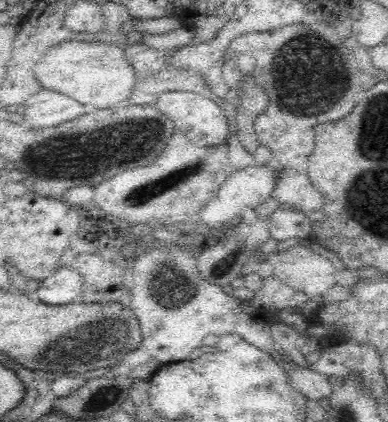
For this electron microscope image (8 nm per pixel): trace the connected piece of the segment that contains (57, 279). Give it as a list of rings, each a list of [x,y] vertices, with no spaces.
[[[73,265],[59,269],[40,281],[38,290],[32,296],[48,306],[64,306],[79,301],[81,292],[82,277]]]

